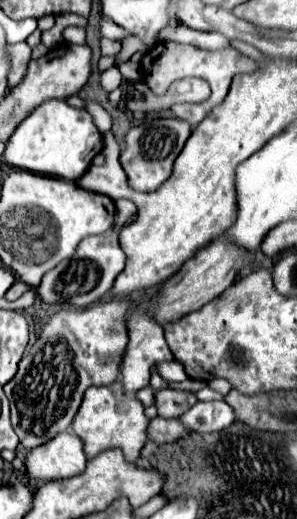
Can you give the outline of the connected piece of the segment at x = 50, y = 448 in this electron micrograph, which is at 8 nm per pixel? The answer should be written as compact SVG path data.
M64 431L46 445L40 445L26 453L26 475L38 481L56 481L80 475L86 469L86 455L82 441Z

